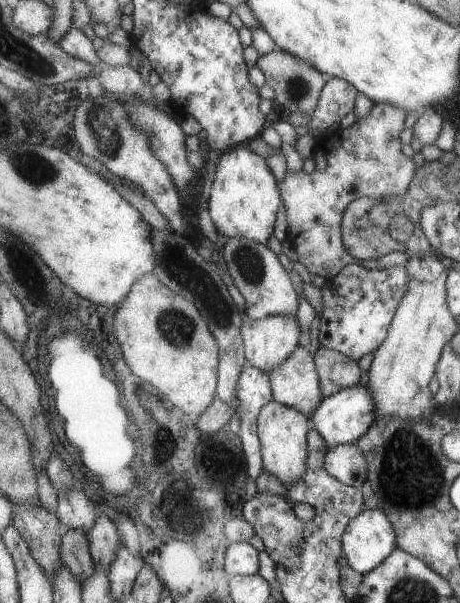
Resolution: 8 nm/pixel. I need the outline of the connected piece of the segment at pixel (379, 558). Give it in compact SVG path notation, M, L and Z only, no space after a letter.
M368 508L355 517L344 532L344 553L351 568L362 576L384 563L397 548L395 527L387 512L380 508Z

